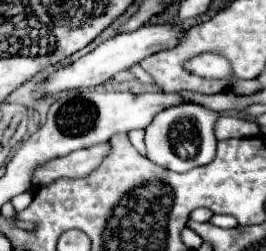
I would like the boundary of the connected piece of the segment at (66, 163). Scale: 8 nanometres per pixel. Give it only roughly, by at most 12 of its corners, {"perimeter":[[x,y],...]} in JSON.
{"perimeter":[[110,145],[58,157],[34,171],[34,187],[58,177],[86,177]]}

